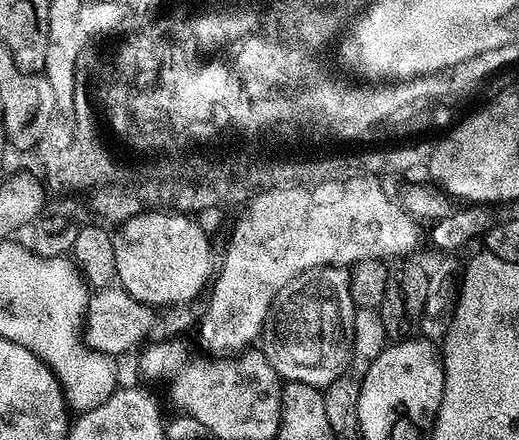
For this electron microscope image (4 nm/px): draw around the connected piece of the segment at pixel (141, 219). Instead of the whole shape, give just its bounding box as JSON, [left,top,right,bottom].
[114,211,214,309]

